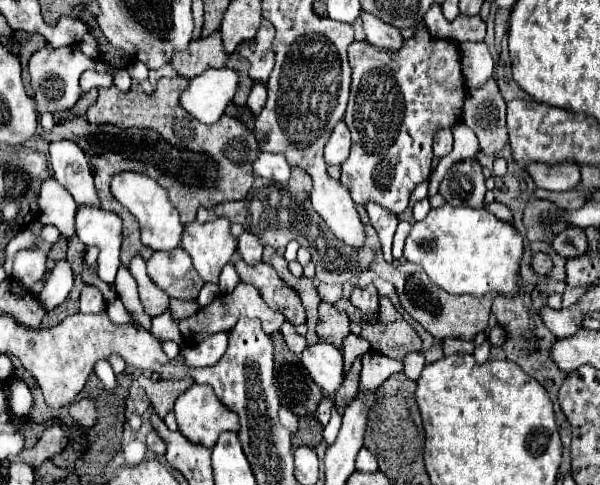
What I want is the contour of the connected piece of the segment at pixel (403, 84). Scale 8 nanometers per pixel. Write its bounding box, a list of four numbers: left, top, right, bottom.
[340,22,466,214]

